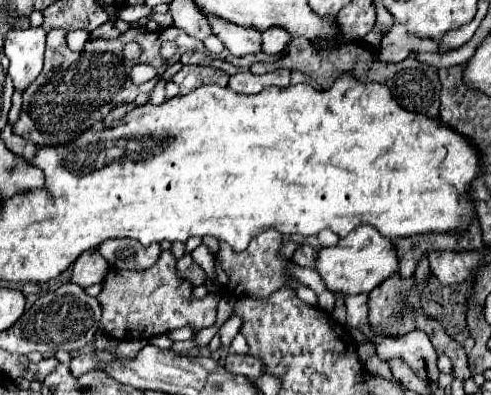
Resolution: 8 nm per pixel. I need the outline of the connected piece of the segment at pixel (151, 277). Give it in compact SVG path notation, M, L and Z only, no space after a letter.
M163 252L159 256L159 262L151 270L143 272L131 272L121 270L119 276L123 280L115 280L115 268L109 268L107 276L101 282L101 292L97 294L97 300L101 304L101 330L105 336L115 340L149 340L153 336L191 326L191 328L207 328L215 324L217 316L217 294L207 294L201 300L195 300L193 284L185 278L179 278L177 274L177 258L171 252Z

